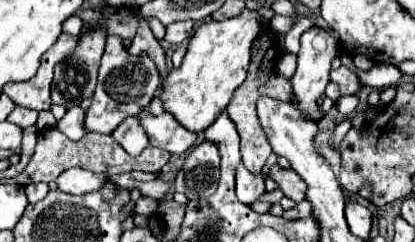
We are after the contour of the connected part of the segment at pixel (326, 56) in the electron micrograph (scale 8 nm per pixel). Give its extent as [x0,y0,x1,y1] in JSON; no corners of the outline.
[292,26,340,122]

